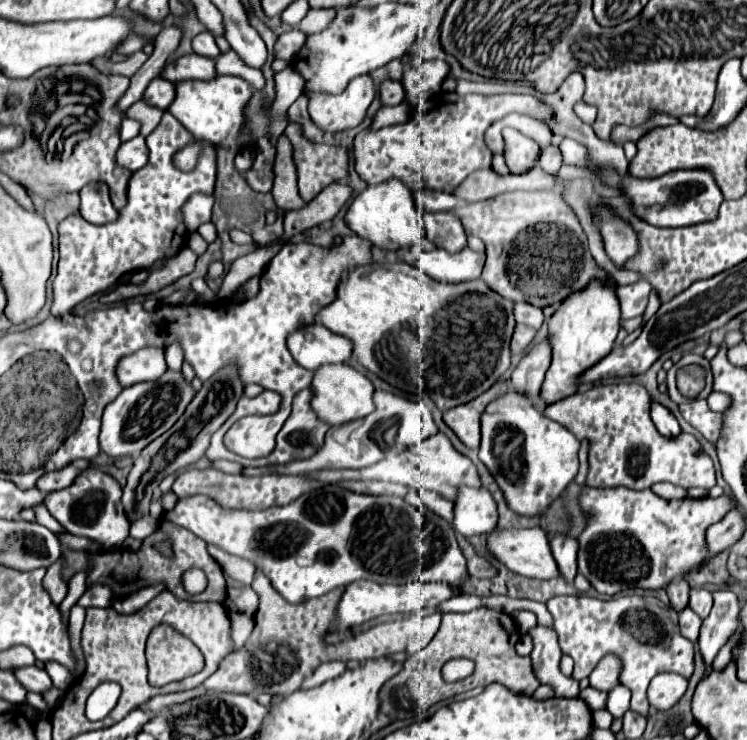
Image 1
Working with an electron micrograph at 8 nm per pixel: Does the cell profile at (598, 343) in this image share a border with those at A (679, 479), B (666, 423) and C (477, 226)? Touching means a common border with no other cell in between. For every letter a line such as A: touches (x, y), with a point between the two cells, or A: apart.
A: touches (560, 399)
B: apart
C: touches (585, 287)

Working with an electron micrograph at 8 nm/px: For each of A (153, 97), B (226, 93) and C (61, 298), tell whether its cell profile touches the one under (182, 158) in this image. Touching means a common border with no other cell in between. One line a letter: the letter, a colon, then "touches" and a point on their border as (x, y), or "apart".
A: apart
B: touches (202, 139)
C: touches (197, 160)

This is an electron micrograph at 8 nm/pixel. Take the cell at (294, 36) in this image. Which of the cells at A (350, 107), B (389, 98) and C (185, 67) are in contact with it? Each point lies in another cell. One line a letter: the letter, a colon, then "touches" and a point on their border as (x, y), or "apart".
A: apart
B: apart
C: apart

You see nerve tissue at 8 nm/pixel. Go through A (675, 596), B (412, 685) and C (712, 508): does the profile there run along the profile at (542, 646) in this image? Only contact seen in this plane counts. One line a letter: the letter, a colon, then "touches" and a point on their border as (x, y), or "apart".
A: apart
B: touches (533, 671)
C: apart

